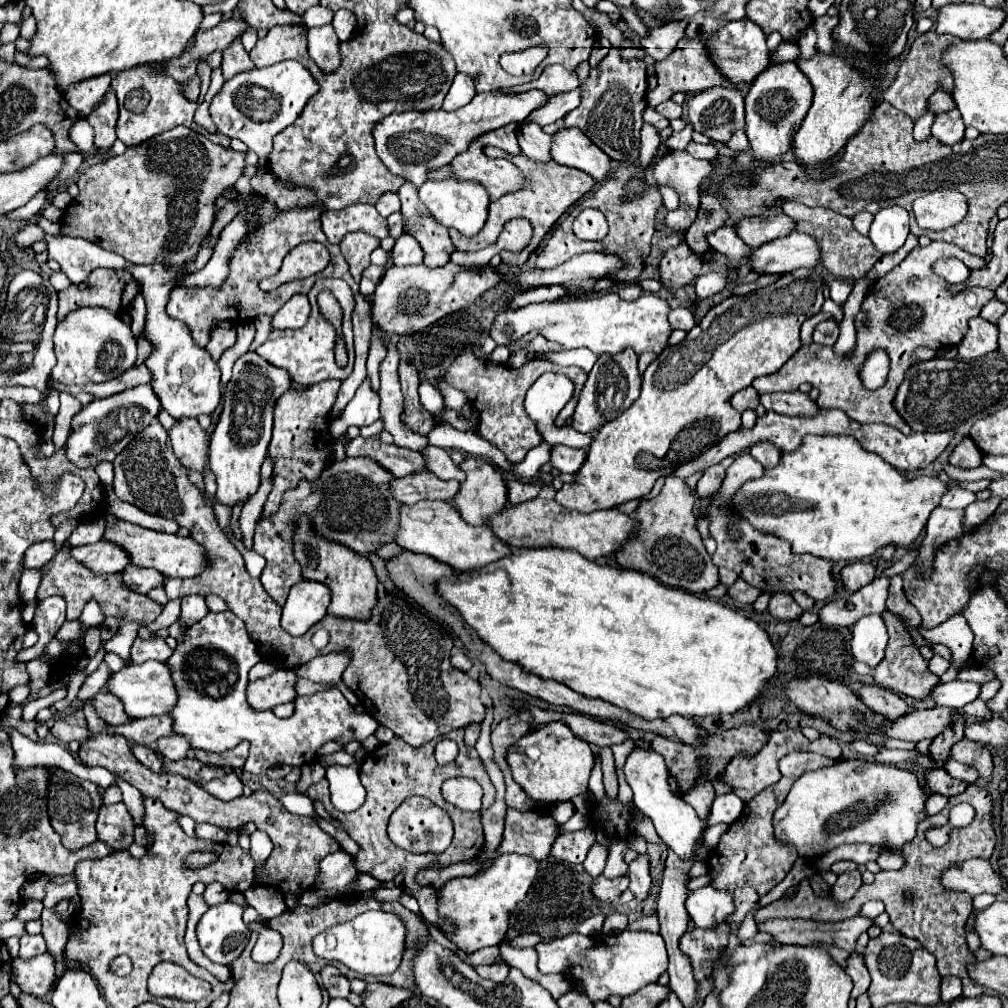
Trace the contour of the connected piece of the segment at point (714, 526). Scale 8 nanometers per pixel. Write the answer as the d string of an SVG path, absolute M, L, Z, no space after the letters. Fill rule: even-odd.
M748 453L736 455L736 461L728 467L722 487L710 505L710 535L718 543L718 549L712 555L714 565L736 571L744 581L758 587L760 591L794 593L796 589L800 589L816 601L826 601L836 591L836 581L832 579L830 561L824 561L824 559L818 559L812 555L796 557L792 553L792 547L788 545L788 541L784 541L780 537L772 537L770 533L760 533L758 529L752 529L752 525L748 525L748 521L744 521L744 517L740 517L740 513L726 513L728 501L734 497L736 489L740 489L740 485L744 485L744 481L750 481L750 479L756 479L762 475L764 475L764 467Z

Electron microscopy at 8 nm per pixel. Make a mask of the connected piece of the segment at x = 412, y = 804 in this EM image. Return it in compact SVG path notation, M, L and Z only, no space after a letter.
M412 795L390 817L388 827L390 840L410 853L442 853L452 841L452 819L446 811L436 807L430 799Z

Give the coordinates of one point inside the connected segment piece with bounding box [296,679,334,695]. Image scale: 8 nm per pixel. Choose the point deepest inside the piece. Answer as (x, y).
(304, 687)

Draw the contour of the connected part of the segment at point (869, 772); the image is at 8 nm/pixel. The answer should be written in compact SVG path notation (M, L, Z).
M844 759L832 767L808 771L792 785L784 805L774 813L774 837L784 845L796 847L800 859L812 859L822 851L832 851L834 847L846 843L870 843L884 849L896 849L916 835L918 823L926 817L926 799L926 791L910 771L876 761Z

